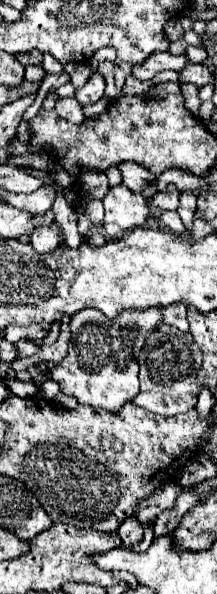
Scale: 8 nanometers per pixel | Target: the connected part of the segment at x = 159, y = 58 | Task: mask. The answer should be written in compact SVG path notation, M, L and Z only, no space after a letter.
M154 52L142 64L132 68L132 76L138 78L138 80L150 80L162 70L180 72L180 68L184 68L184 64L188 64L188 58L184 54L182 56L174 56L170 52Z

